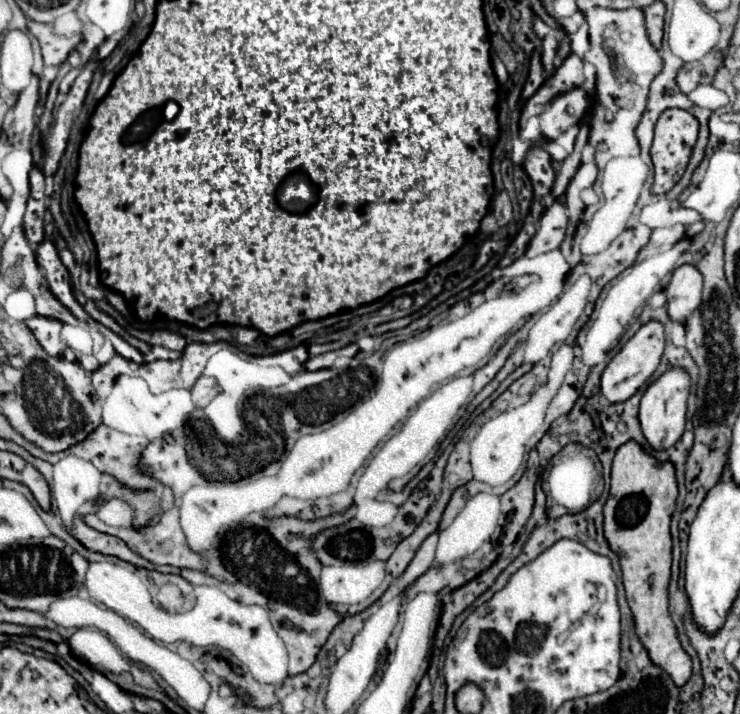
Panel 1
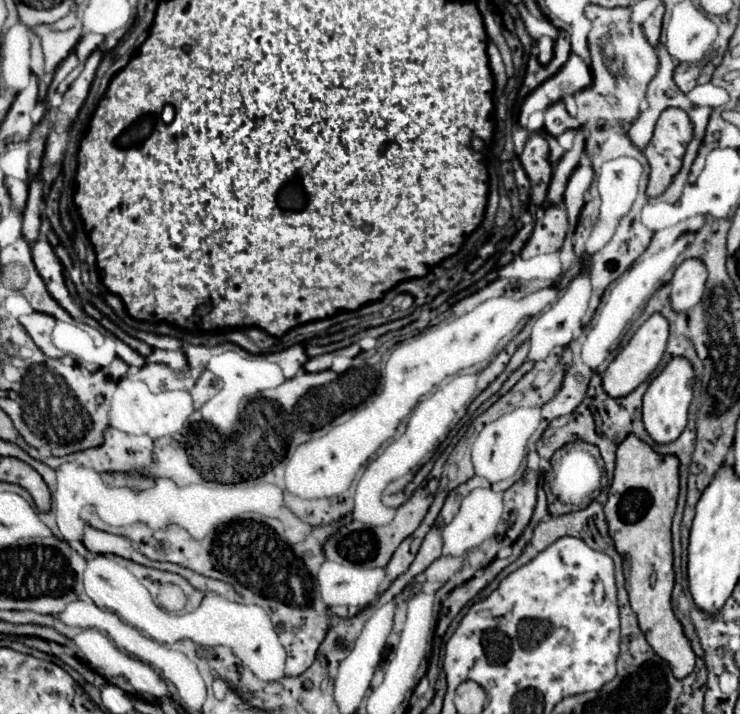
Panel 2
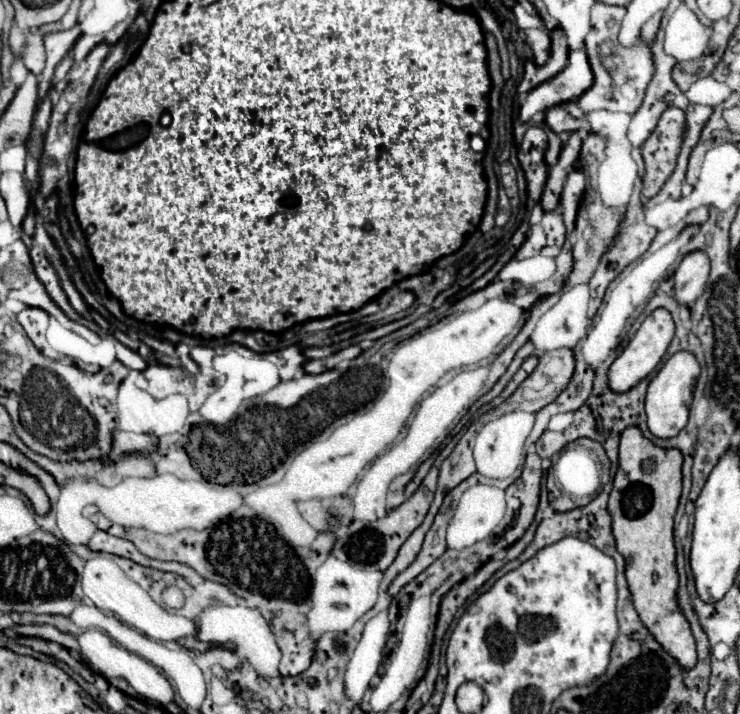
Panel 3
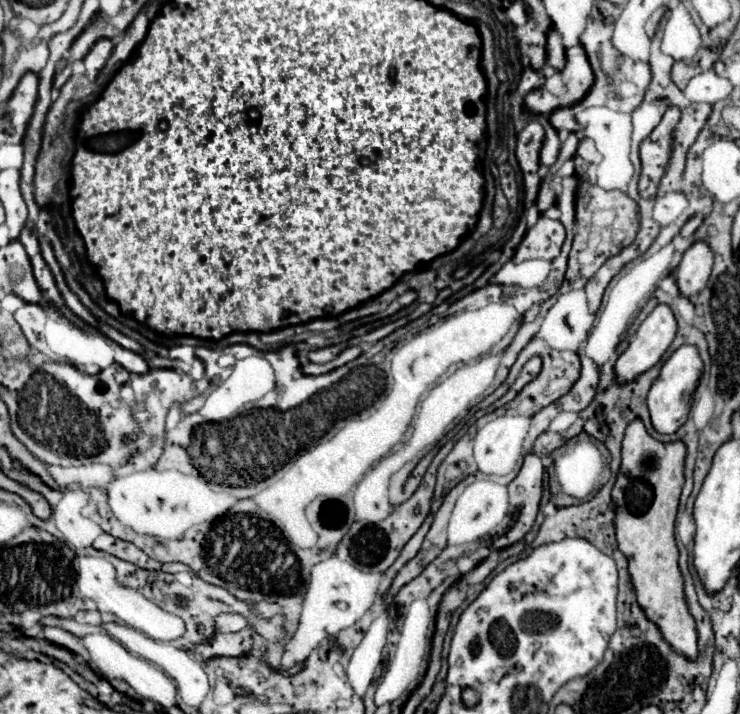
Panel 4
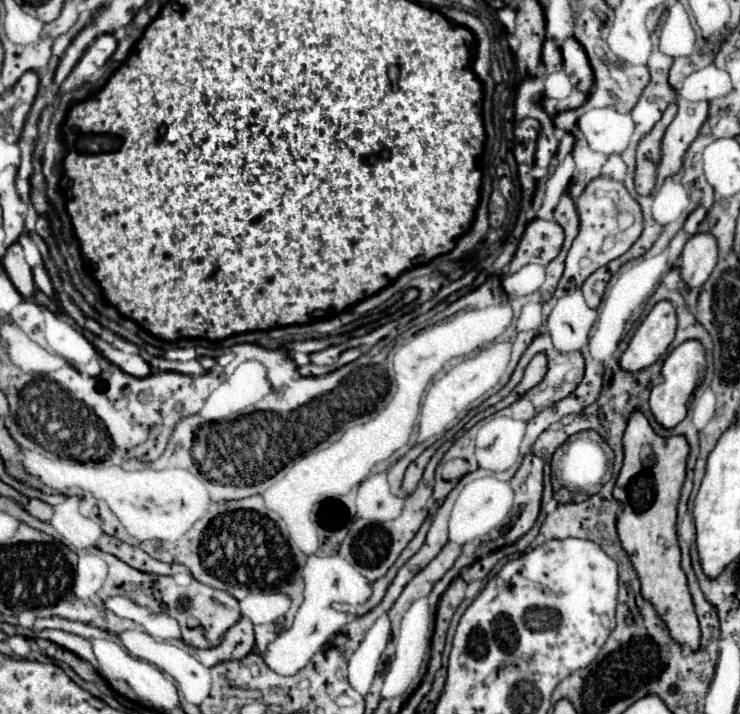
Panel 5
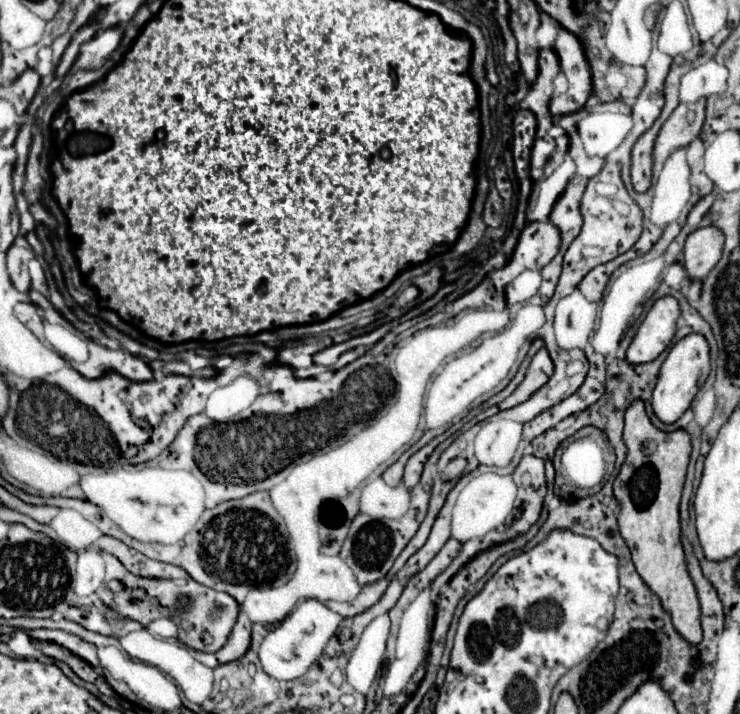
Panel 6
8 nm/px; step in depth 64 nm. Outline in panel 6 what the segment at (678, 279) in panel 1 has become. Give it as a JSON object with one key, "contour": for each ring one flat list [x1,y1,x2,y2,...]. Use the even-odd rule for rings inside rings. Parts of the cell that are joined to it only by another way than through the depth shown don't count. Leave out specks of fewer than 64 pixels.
{"contour":[[698,228,694,230,684,244,684,268,688,276,696,282,702,282,710,270,718,264,722,256,724,236,716,228]]}

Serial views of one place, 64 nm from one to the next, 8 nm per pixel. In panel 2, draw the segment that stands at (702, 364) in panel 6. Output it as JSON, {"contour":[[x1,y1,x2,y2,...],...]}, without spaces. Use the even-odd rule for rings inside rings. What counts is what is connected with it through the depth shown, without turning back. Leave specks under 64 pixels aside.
{"contour":[[672,358,672,362,650,382,644,400,642,400,642,422,646,432,656,444,674,442,686,428,688,406,692,400,694,370,686,358]]}

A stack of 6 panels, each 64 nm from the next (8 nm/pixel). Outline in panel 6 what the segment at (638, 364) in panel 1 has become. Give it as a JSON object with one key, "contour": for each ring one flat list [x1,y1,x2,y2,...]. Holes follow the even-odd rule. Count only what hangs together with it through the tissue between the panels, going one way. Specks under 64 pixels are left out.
{"contour":[[672,296,656,300,646,318,642,320,626,352,626,362,636,366,656,360,672,342,678,318,680,318,680,306]]}

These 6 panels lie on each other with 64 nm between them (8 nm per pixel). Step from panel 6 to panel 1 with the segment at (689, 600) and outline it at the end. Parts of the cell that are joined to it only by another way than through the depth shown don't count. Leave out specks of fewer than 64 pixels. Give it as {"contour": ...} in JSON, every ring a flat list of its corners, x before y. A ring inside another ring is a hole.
{"contour":[[634,440,620,446,612,464,610,498,604,504,604,538,620,558,628,606,634,614,636,636,646,648,652,664,672,676,680,688,692,674,690,656,678,642,674,622,668,612,668,582,672,564,670,516,676,506,678,486,674,466,648,456]]}

